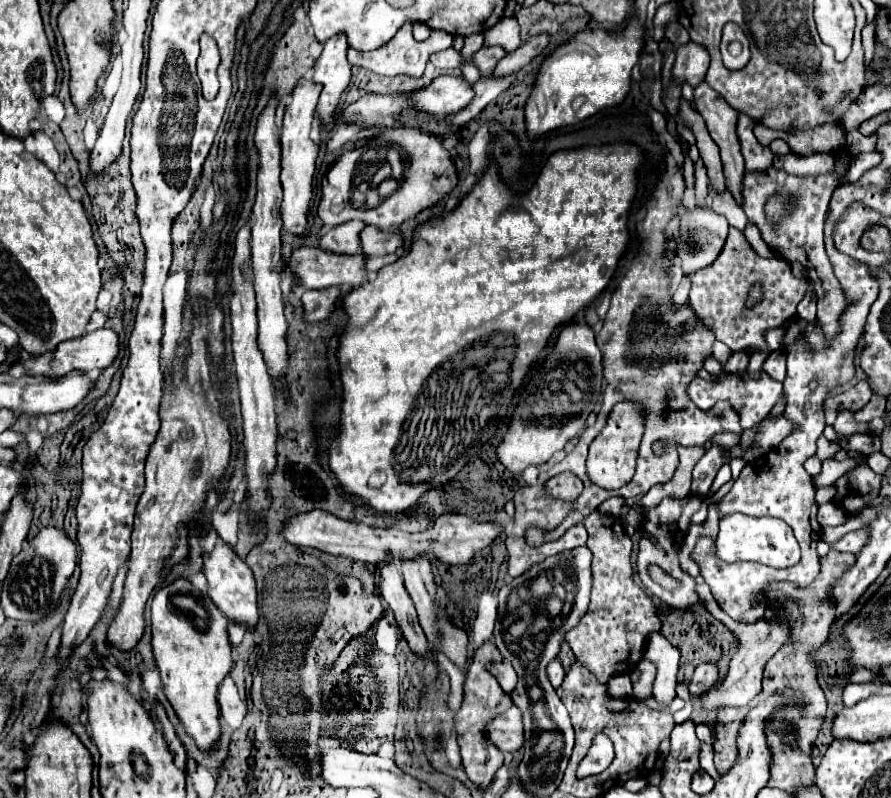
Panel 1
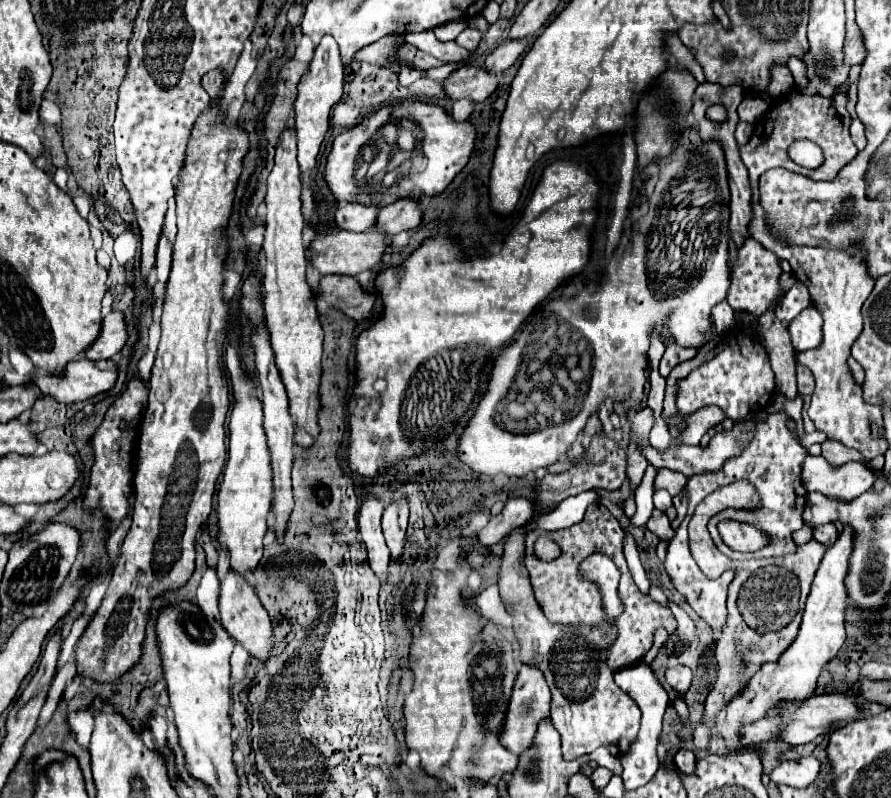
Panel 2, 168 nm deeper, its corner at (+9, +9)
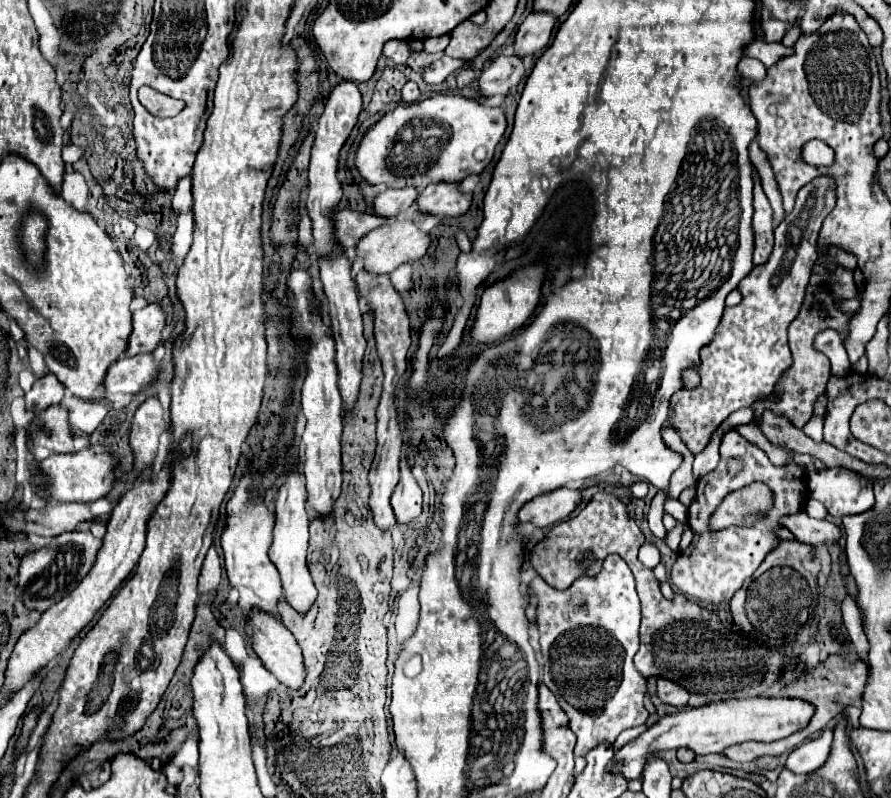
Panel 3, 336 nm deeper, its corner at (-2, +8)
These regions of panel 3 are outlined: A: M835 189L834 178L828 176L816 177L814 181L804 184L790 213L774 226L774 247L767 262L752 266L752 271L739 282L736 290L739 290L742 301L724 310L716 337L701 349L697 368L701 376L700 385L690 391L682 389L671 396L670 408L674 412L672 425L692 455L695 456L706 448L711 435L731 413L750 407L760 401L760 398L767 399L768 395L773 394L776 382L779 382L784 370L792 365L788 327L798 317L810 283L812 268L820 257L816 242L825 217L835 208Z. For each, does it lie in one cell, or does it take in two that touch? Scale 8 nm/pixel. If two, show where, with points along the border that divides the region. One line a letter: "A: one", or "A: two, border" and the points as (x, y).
A: one

